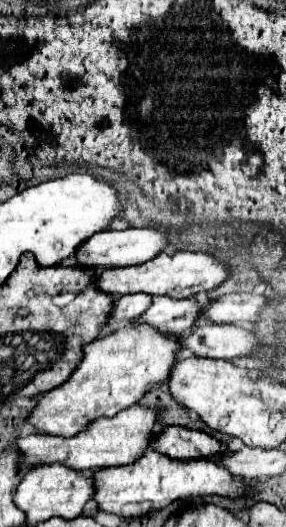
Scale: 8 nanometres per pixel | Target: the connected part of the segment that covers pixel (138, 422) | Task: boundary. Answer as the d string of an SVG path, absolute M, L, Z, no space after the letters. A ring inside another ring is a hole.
M134 404L132 408L126 408L118 412L112 418L98 418L94 420L84 432L72 438L62 436L26 436L18 438L16 446L22 450L22 462L28 464L28 468L36 464L52 464L62 462L68 468L74 470L102 470L110 466L124 466L138 460L148 448L150 440L156 436L156 422L162 408L148 408Z

